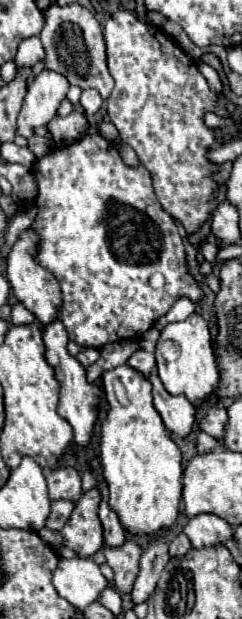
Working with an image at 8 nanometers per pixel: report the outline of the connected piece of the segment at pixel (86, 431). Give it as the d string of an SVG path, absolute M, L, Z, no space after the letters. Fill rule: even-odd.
M60 319L52 321L46 329L44 329L44 345L46 345L46 361L52 365L56 379L60 383L60 403L58 403L58 413L62 419L66 419L72 427L72 441L78 447L88 447L90 445L90 437L94 431L94 423L98 419L98 405L100 405L100 395L102 389L96 383L90 383L86 379L86 369L78 363L76 357L72 357L66 349L68 345L68 333L62 325Z

